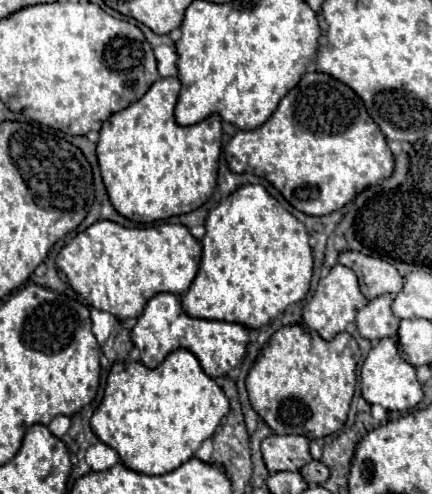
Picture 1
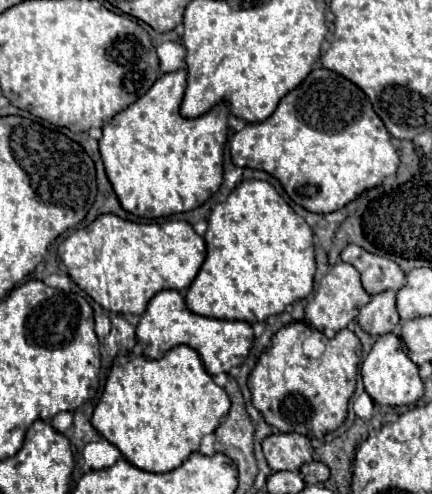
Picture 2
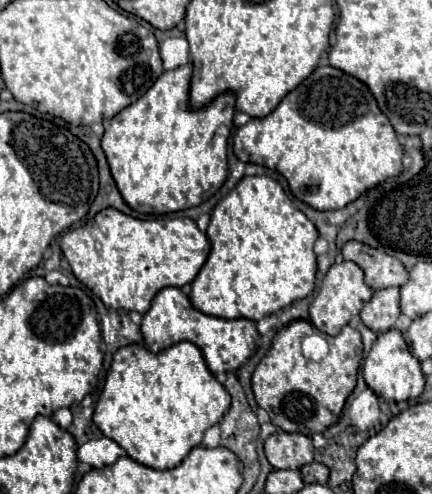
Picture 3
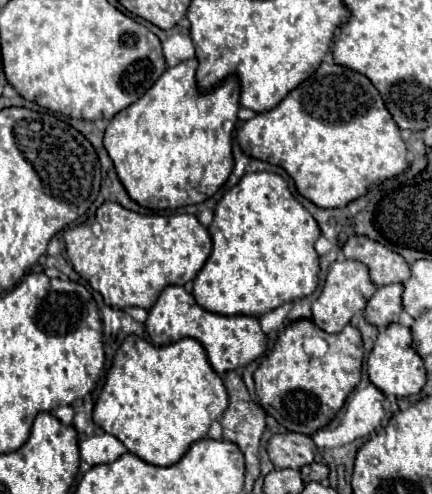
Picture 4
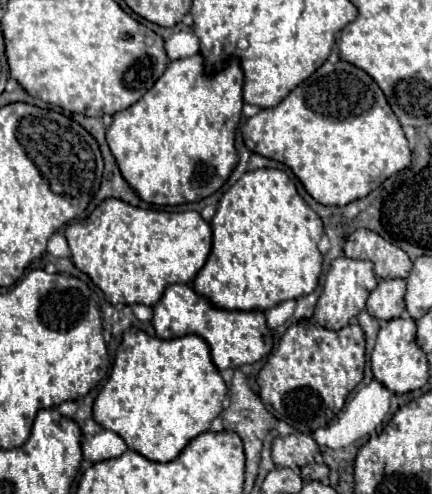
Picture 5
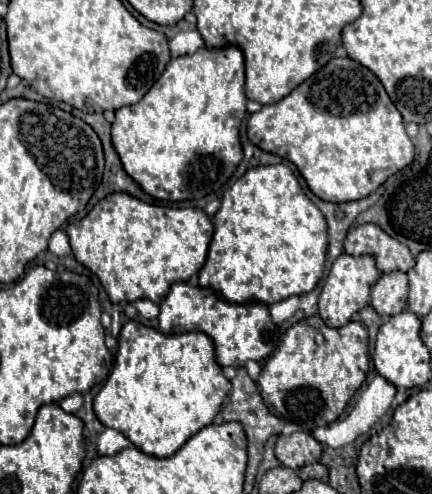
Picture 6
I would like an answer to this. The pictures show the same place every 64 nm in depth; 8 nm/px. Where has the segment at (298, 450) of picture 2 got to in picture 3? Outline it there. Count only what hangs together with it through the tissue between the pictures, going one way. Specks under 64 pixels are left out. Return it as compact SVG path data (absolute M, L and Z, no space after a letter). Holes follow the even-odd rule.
M282 430L264 442L264 452L268 462L278 470L298 470L314 460L314 446L308 436L288 434Z

